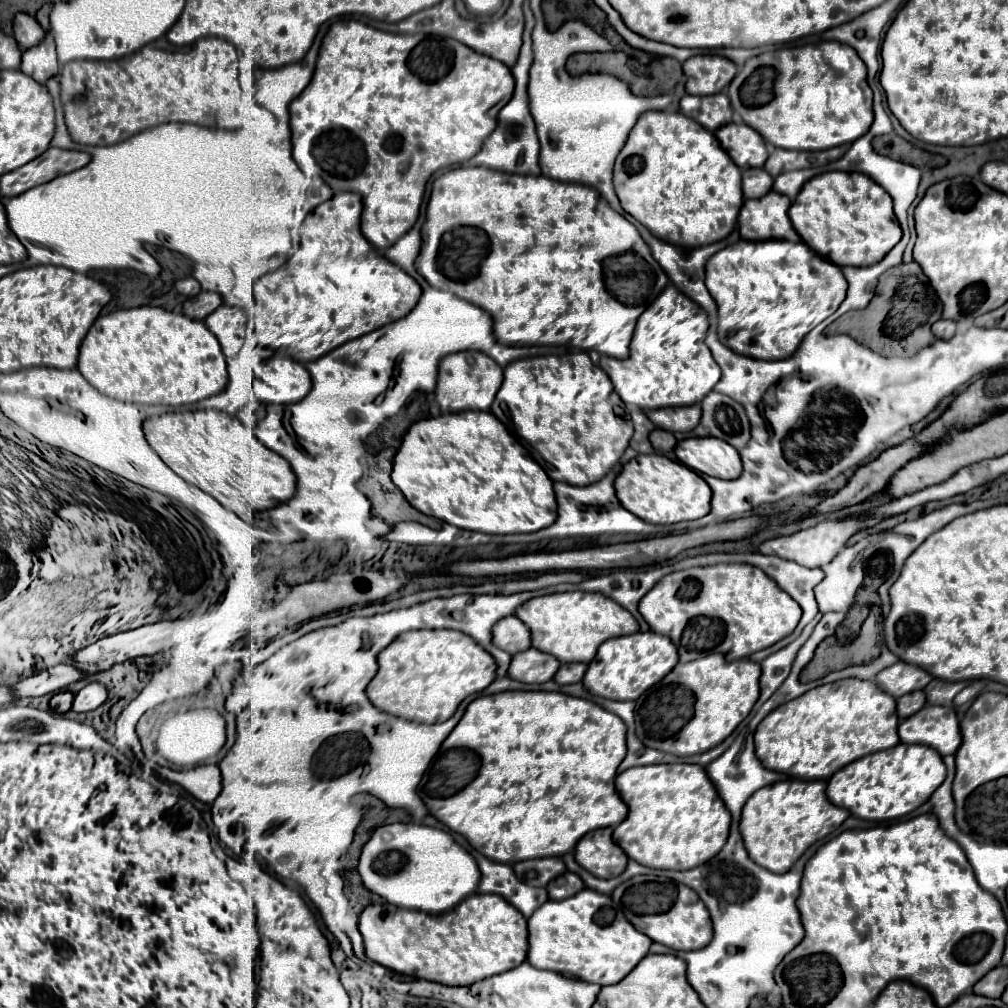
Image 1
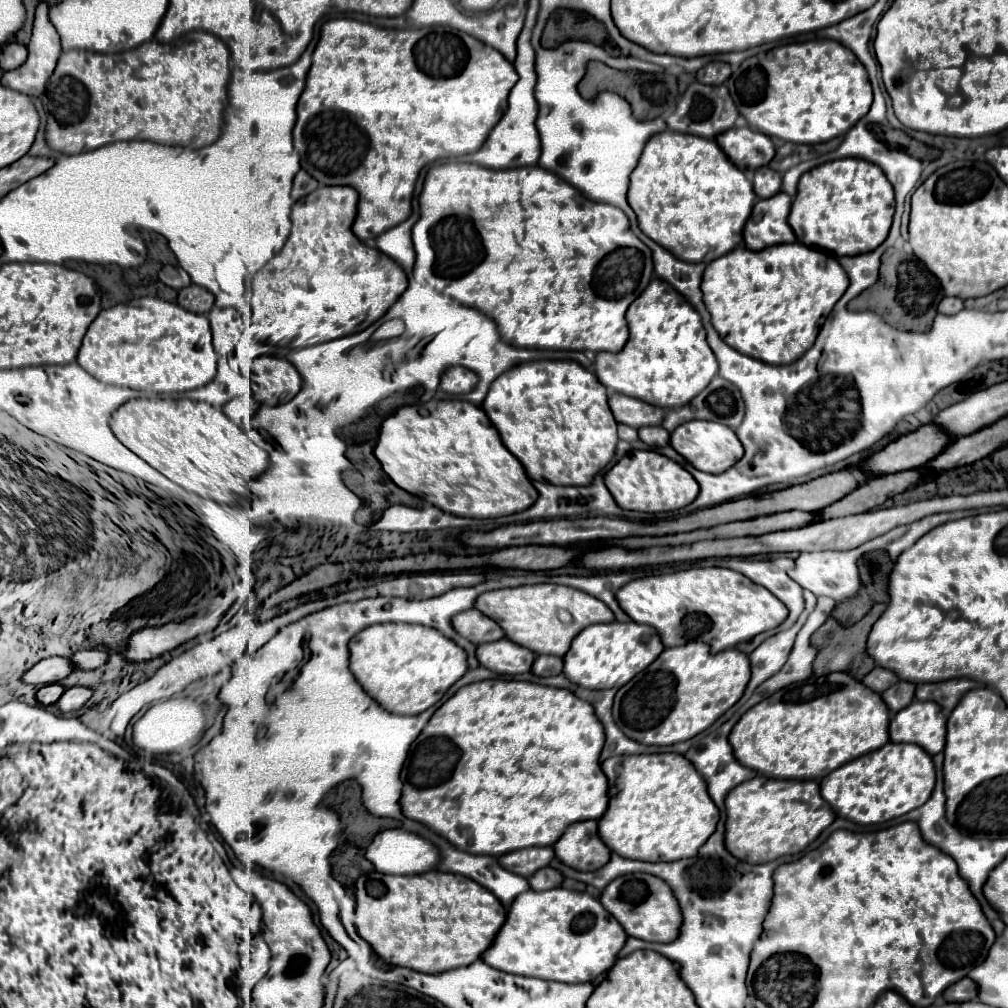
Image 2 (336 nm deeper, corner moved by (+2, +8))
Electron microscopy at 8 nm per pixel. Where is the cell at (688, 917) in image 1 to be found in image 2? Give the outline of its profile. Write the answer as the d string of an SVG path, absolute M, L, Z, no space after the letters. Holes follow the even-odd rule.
M651 873L621 875L603 889L601 903L631 937L655 943L669 943L679 937L681 909L677 905L677 899L673 897L673 891L661 877L655 877Z

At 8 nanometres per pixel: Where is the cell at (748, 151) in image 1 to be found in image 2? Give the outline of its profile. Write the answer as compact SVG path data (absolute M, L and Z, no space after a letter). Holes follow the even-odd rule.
M749 127L727 129L725 133L717 135L717 143L725 155L743 171L755 171L767 165L775 155L771 137Z

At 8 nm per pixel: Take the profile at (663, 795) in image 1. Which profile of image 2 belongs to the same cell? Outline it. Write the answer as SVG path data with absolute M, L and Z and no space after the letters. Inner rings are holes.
M679 753L611 757L601 763L601 769L609 779L611 799L607 813L599 819L599 837L613 853L639 861L677 861L695 857L699 847L713 835L719 821L719 809L709 801L705 781L687 757Z

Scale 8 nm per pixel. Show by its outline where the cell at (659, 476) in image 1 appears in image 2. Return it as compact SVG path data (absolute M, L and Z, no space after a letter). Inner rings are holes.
M631 451L621 461L617 461L605 475L605 485L615 497L621 509L645 511L645 513L661 513L675 511L689 505L699 489L697 481L693 481L691 473L687 473L673 459L655 453L655 451Z

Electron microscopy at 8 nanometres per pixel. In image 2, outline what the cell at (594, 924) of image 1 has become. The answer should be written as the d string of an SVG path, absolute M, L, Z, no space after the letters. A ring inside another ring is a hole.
M563 887L527 891L509 909L495 943L485 951L485 961L495 969L563 983L587 983L609 971L627 941L625 929L605 913L599 899Z

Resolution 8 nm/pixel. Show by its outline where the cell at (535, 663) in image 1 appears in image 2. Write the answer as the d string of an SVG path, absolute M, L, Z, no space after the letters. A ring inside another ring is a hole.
M509 639L479 645L477 659L483 667L487 667L495 673L501 673L501 675L527 673L527 671L531 671L533 663L535 663L535 655L529 649L517 645Z

